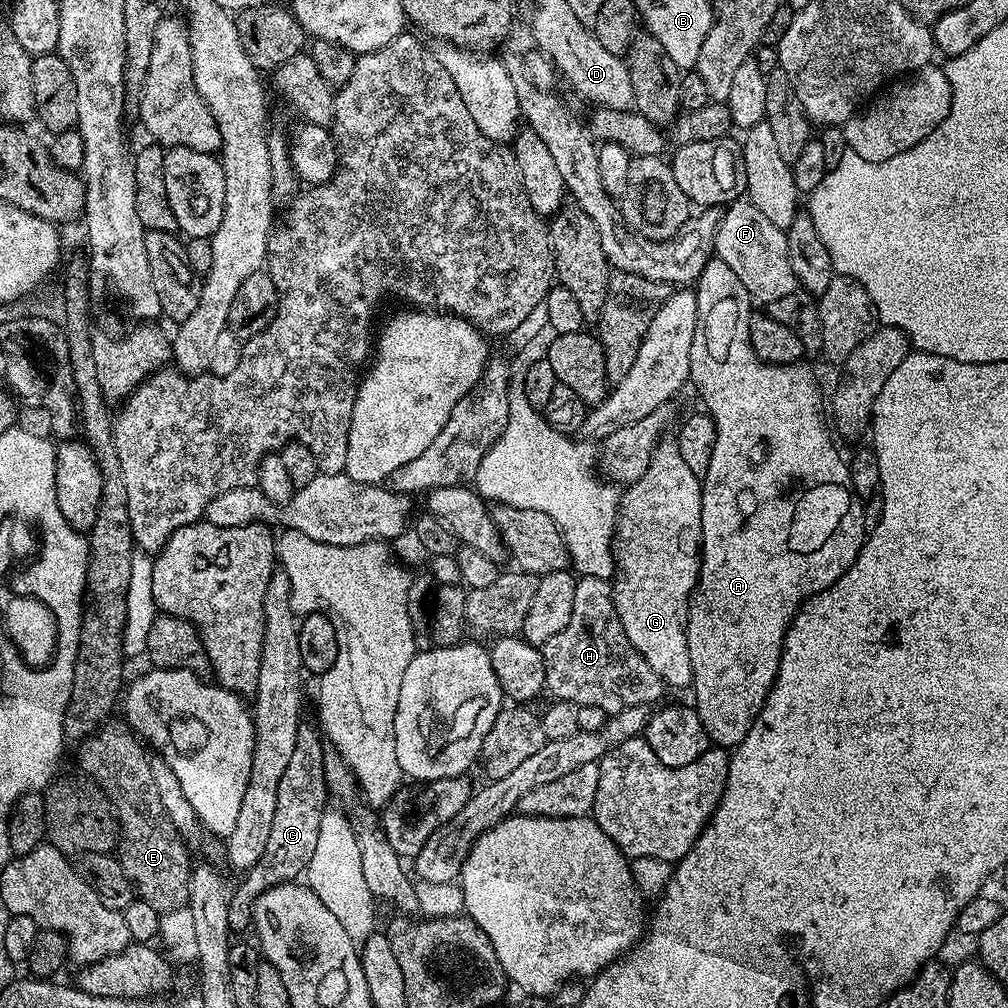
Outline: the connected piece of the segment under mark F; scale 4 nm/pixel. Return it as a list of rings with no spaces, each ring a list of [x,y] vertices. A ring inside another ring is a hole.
[[[741,198],[723,209],[720,224],[716,227],[714,252],[719,260],[730,266],[730,270],[734,270],[734,274],[738,274],[749,297],[753,301],[761,300],[761,305],[767,306],[797,291],[798,283],[788,257],[787,231],[774,226],[774,222],[764,217],[762,210],[748,203],[747,199]]]

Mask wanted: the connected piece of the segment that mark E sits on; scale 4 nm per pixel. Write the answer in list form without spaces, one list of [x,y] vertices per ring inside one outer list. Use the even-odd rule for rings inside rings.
[[[112,718],[101,724],[93,736],[83,741],[79,747],[81,750],[78,752],[78,759],[93,776],[96,776],[95,785],[108,796],[108,802],[112,804],[112,811],[115,813],[120,830],[118,859],[124,867],[125,875],[134,885],[139,899],[150,902],[150,906],[154,906],[154,910],[160,913],[185,907],[188,903],[188,883],[194,860],[188,857],[188,848],[184,845],[187,844],[185,837],[176,831],[176,827],[172,825],[167,812],[164,811],[164,803],[160,801],[160,795],[154,786],[154,778],[150,774],[148,756],[143,748],[145,745],[123,719],[116,719]]]

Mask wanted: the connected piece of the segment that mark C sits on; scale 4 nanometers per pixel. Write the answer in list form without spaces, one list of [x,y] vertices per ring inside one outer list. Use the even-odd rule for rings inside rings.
[[[301,721],[297,741],[294,744],[293,755],[289,759],[282,779],[278,782],[277,801],[274,806],[273,823],[270,826],[269,839],[266,841],[262,856],[254,866],[241,877],[242,882],[233,889],[228,900],[228,929],[248,930],[252,921],[253,904],[258,897],[267,889],[272,889],[276,885],[289,884],[297,881],[308,868],[310,859],[314,856],[315,847],[318,842],[318,829],[321,826],[321,818],[325,811],[324,802],[328,799],[327,780],[325,778],[325,758],[326,751],[321,731],[308,721]]]

